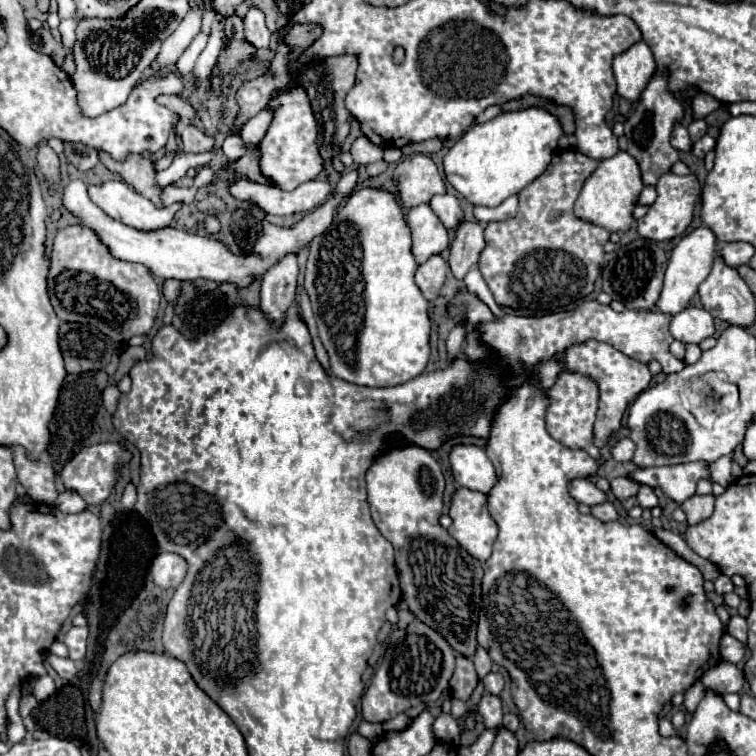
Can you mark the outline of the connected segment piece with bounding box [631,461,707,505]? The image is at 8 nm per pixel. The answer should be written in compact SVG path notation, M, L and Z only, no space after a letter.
M685 463L685 465L667 465L667 467L649 467L637 469L631 479L641 485L655 487L655 483L663 489L663 493L677 501L679 505L695 495L697 481L707 475L705 463Z

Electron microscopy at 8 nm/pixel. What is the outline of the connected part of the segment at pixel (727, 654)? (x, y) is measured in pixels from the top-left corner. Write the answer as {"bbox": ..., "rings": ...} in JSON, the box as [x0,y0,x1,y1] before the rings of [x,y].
{"bbox":[721,633,745,663],"rings":[[[729,633],[723,635],[721,639],[721,655],[723,655],[723,661],[729,661],[729,663],[739,663],[745,655],[745,645],[741,641],[737,641],[735,637],[731,637]]]}

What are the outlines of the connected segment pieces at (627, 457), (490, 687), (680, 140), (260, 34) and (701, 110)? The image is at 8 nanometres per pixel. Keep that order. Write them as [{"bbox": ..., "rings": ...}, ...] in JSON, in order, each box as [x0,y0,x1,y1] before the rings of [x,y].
[{"bbox":[611,439,635,461],"rings":[[[621,439],[621,441],[617,441],[613,445],[611,453],[613,453],[613,457],[617,461],[631,461],[633,459],[633,453],[635,453],[635,445],[633,445],[631,439]]]},{"bbox":[485,673,505,695],"rings":[[[489,673],[487,677],[485,677],[485,691],[487,693],[493,693],[493,695],[499,695],[501,693],[501,689],[503,689],[503,683],[505,683],[505,679],[503,679],[503,675],[501,673]]]},{"bbox":[671,125,693,151],"rings":[[[675,125],[675,131],[673,131],[673,137],[671,137],[671,145],[679,151],[691,151],[693,143],[689,139],[689,133],[683,125]]]},{"bbox":[245,7,269,47],"rings":[[[251,7],[245,15],[245,39],[255,47],[267,47],[269,45],[269,29],[265,27],[263,13],[257,7]]]},{"bbox":[693,93,721,119],"rings":[[[697,93],[693,99],[693,115],[695,119],[703,119],[707,117],[711,111],[719,109],[721,103],[715,97],[709,97],[707,93]]]}]

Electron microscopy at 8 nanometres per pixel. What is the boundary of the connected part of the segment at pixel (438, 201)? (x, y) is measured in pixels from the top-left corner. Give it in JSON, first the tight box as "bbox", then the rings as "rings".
{"bbox":[431,193,463,229],"rings":[[[443,193],[431,199],[431,209],[437,213],[437,217],[441,219],[441,223],[451,229],[457,227],[463,221],[463,209],[459,205],[459,199],[451,193]]]}

